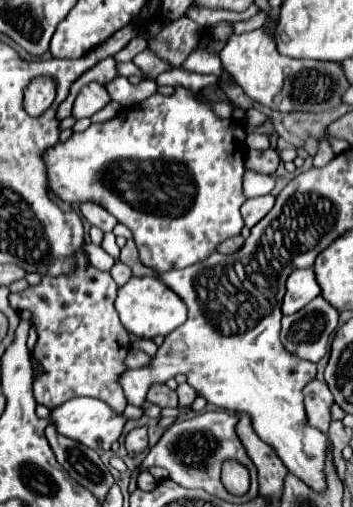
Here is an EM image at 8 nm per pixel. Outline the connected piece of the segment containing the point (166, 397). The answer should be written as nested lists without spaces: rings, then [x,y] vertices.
[[[153,384],[147,394],[147,402],[157,404],[159,408],[177,408],[177,392],[167,384]]]

